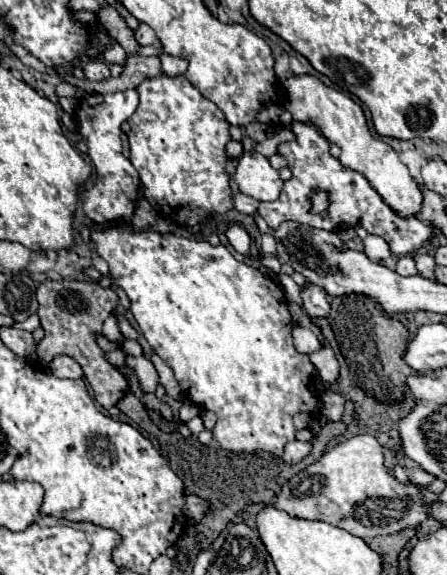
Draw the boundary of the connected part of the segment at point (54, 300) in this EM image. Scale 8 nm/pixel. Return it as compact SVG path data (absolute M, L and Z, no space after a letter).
M61 279L61 281L45 281L37 287L37 301L39 301L39 319L41 327L45 329L43 341L37 345L37 355L43 365L47 365L55 355L67 353L73 357L93 389L95 399L105 407L113 407L127 391L125 377L103 359L103 351L95 343L95 333L101 333L105 319L113 313L115 305L119 303L113 289L103 289L99 283L93 281L77 281L77 279Z

